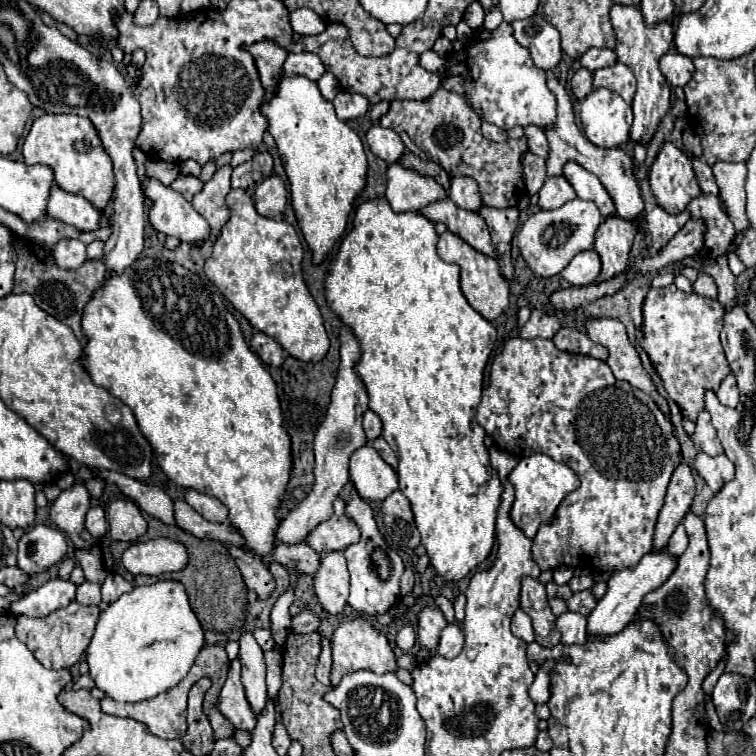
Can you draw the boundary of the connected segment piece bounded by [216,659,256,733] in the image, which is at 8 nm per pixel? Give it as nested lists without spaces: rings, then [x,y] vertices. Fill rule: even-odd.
[[[234,659],[228,671],[228,679],[216,699],[218,711],[234,725],[234,729],[242,729],[252,733],[256,727],[256,715],[250,709],[244,687],[240,683],[240,659]]]

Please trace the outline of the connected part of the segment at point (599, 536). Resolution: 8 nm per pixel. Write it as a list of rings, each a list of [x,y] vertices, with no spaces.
[[[516,337],[516,339],[508,339],[504,343],[502,353],[496,355],[494,361],[492,361],[490,381],[488,381],[488,387],[482,391],[482,401],[480,401],[476,419],[478,419],[480,427],[494,439],[494,445],[500,451],[506,451],[506,453],[510,453],[510,455],[514,455],[518,459],[524,457],[524,455],[532,455],[532,453],[544,453],[544,455],[548,455],[548,457],[552,457],[556,461],[562,459],[580,479],[580,487],[574,493],[568,493],[562,499],[562,503],[556,509],[556,515],[552,517],[552,521],[550,523],[542,523],[540,531],[532,539],[532,559],[538,563],[538,567],[542,571],[550,571],[550,569],[556,569],[556,567],[572,567],[572,569],[574,567],[586,567],[586,569],[592,569],[596,573],[604,573],[604,571],[614,573],[614,571],[620,571],[620,569],[636,565],[648,551],[652,551],[652,535],[654,535],[656,517],[658,517],[658,513],[662,509],[664,493],[666,493],[666,487],[670,483],[672,471],[680,463],[680,445],[678,445],[678,439],[674,437],[674,427],[672,427],[670,419],[658,409],[658,405],[654,403],[654,399],[650,395],[646,395],[640,389],[630,387],[626,381],[618,381],[612,375],[610,367],[604,361],[600,361],[600,359],[594,359],[594,357],[588,357],[588,355],[582,355],[582,353],[558,351],[550,339],[524,341],[524,339]]]

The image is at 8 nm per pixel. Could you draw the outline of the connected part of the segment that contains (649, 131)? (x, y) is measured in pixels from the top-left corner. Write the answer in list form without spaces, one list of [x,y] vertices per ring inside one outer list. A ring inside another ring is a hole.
[[[614,5],[610,9],[610,19],[612,19],[616,41],[618,41],[618,45],[616,45],[618,61],[624,63],[636,75],[636,81],[638,81],[638,89],[636,89],[636,95],[634,95],[634,101],[632,101],[634,123],[630,127],[630,139],[646,145],[646,143],[652,141],[652,135],[656,133],[662,117],[670,109],[670,85],[658,69],[658,59],[664,53],[668,53],[670,43],[674,39],[674,29],[668,21],[656,25],[654,29],[648,29],[640,9],[628,7],[628,5]]]

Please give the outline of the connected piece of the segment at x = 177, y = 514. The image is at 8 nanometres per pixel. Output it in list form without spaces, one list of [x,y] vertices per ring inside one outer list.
[[[174,499],[174,519],[176,525],[182,527],[184,531],[192,533],[198,539],[218,539],[218,541],[230,541],[238,547],[244,547],[244,541],[238,533],[228,523],[212,523],[206,521],[202,515],[198,515],[184,499]]]

